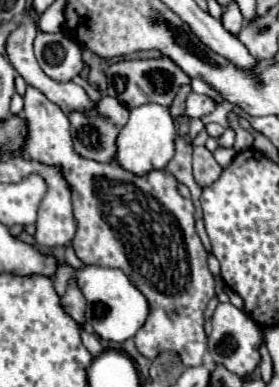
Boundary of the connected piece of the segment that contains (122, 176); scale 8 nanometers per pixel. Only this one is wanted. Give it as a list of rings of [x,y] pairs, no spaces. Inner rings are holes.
[[[28,86],[24,94],[24,116],[28,122],[28,140],[24,152],[44,164],[54,164],[64,170],[64,176],[72,190],[74,216],[78,220],[78,232],[72,240],[72,248],[86,264],[120,268],[134,286],[138,286],[150,304],[150,316],[142,330],[134,336],[136,348],[142,356],[154,360],[160,352],[178,352],[184,366],[200,366],[206,352],[204,310],[214,298],[214,276],[208,270],[206,250],[194,228],[194,206],[176,190],[176,178],[166,170],[150,172],[148,176],[134,176],[116,164],[102,164],[80,158],[70,140],[68,116],[52,104],[40,90]]]

